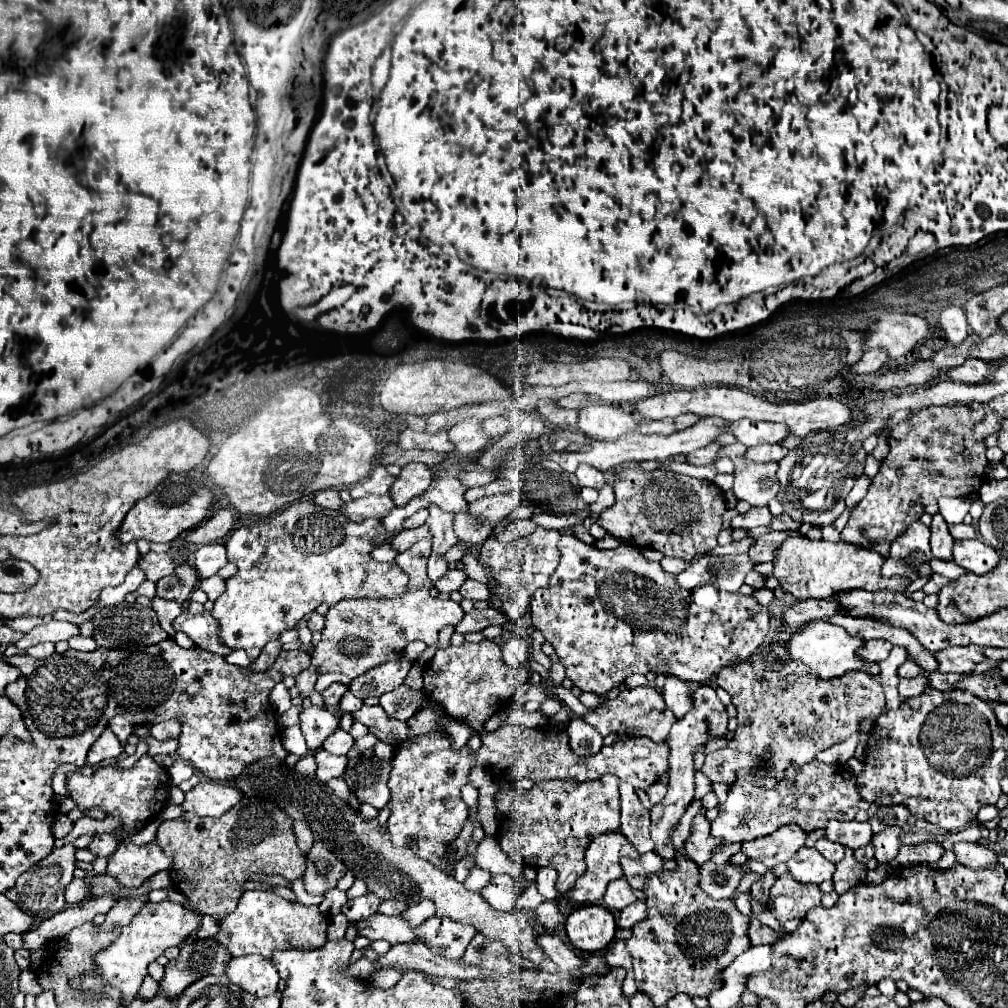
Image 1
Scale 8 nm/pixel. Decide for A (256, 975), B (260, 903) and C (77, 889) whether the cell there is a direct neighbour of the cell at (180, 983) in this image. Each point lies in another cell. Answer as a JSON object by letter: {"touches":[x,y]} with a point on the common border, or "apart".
{"A":{"touches":[227,965]},"B":{"touches":[223,946]},"C":"apart"}

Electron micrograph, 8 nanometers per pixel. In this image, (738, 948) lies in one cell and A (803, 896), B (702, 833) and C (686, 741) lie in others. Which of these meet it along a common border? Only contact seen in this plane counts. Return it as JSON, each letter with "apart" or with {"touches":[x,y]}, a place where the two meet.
{"A":"apart","B":{"touches":[686,839]},"C":{"touches":[673,827]}}

